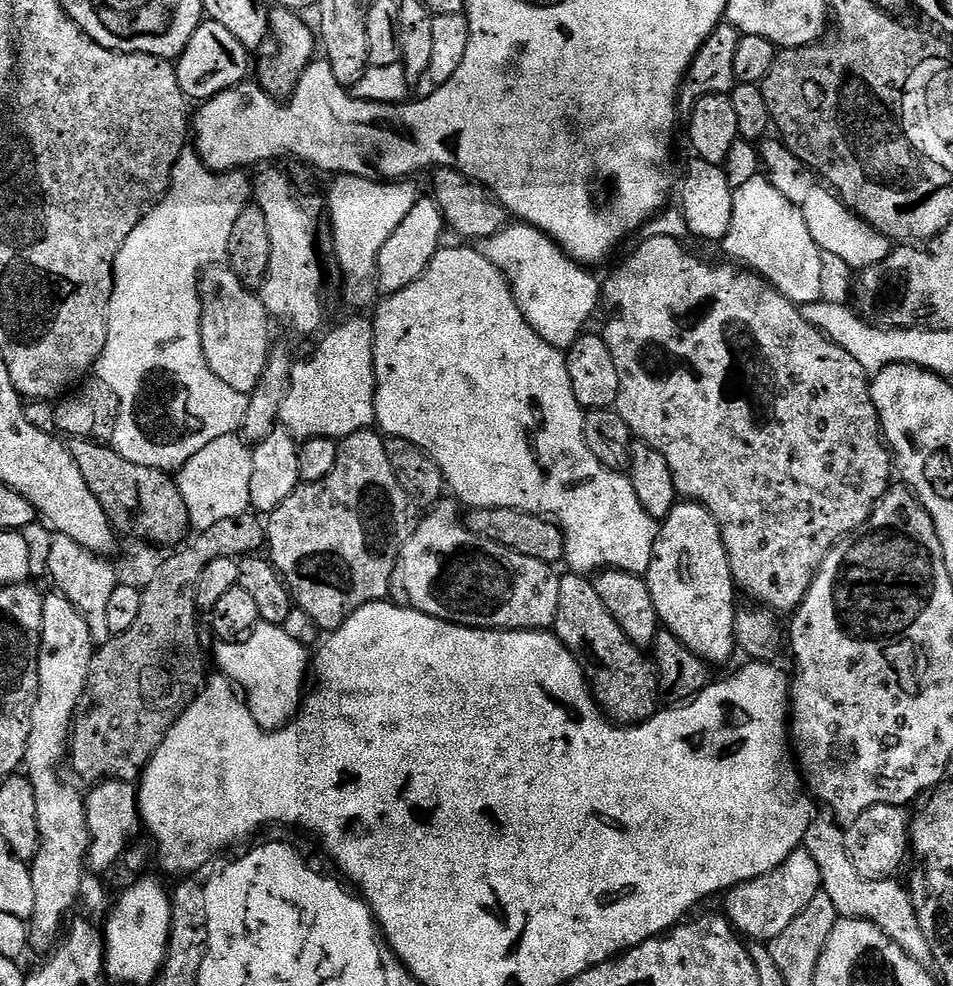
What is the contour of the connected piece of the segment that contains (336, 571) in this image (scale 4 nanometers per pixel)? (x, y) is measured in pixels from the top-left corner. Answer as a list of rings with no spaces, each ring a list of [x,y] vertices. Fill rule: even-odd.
[[[379,431],[355,432],[339,441],[339,445],[334,470],[330,470],[322,482],[301,482],[294,494],[266,520],[266,552],[272,565],[284,577],[295,607],[306,610],[324,634],[341,628],[354,610],[389,599],[396,559],[418,523],[417,509],[406,490],[402,490],[394,466],[390,466],[386,440]]]

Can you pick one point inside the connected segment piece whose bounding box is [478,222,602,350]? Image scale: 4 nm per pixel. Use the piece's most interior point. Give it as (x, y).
(557, 296)

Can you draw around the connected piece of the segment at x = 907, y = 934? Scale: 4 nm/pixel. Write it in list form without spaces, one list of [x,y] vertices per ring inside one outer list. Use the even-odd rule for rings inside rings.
[[[831,815],[813,819],[808,832],[804,835],[802,847],[807,850],[814,862],[818,862],[822,891],[834,902],[834,910],[845,920],[868,920],[878,926],[889,938],[910,958],[928,966],[933,963],[930,942],[926,942],[926,934],[922,934],[922,926],[916,913],[918,904],[912,896],[899,884],[896,878],[882,881],[868,881],[854,870],[850,855],[846,850],[845,829]]]

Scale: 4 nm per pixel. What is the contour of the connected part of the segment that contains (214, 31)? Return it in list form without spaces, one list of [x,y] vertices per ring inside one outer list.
[[[205,19],[198,26],[198,30],[194,30],[184,53],[175,61],[178,86],[182,86],[184,95],[188,97],[189,101],[211,100],[219,92],[225,92],[234,86],[245,83],[247,76],[244,75],[248,72],[248,56],[250,56],[249,49],[244,48],[242,42],[238,42],[238,38],[234,38],[234,34],[230,34],[230,30],[226,30],[226,26],[218,26],[218,22]]]

